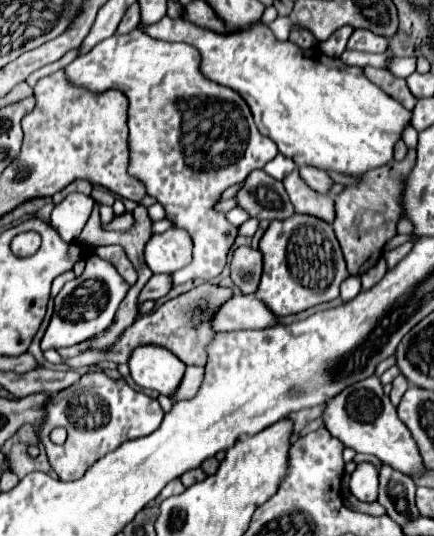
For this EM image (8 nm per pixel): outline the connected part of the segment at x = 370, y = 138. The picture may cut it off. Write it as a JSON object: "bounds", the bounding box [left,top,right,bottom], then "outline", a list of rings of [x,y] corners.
{"bounds":[146,16,412,176],"outline":[[[164,16],[160,22],[146,26],[146,32],[158,40],[186,42],[196,46],[202,54],[202,72],[210,80],[238,90],[238,94],[242,94],[250,104],[258,130],[274,140],[278,150],[286,158],[292,158],[296,166],[312,166],[338,174],[362,176],[368,170],[380,168],[394,160],[394,146],[398,140],[402,140],[402,132],[412,122],[412,112],[402,108],[398,100],[372,84],[364,76],[362,68],[348,66],[340,58],[328,58],[314,48],[302,50],[292,42],[278,42],[266,24],[256,24],[236,34],[218,34],[214,30],[194,26],[182,18],[172,20]]]}

